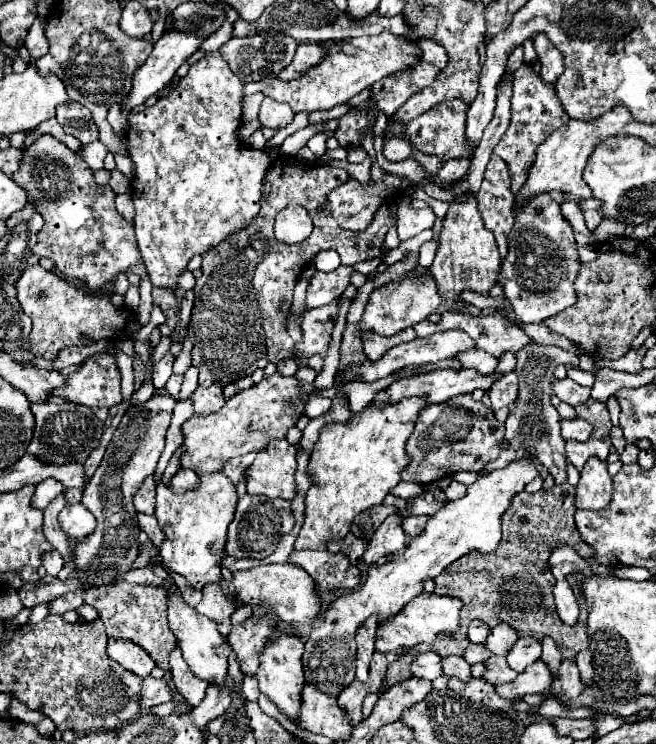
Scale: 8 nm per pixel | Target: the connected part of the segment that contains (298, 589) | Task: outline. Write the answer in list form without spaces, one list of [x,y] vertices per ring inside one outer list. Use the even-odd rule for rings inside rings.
[[[261,564],[245,572],[235,572],[233,584],[237,588],[237,598],[243,604],[251,604],[251,606],[261,604],[267,610],[275,612],[279,620],[289,624],[309,624],[321,612],[321,604],[319,604],[321,598],[317,594],[317,588],[313,586],[313,580],[307,576],[303,568],[295,564]]]

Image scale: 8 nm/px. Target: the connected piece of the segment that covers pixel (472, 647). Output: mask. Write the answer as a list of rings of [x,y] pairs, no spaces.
[[[469,644],[467,646],[467,652],[463,654],[463,658],[469,662],[469,664],[477,664],[477,662],[485,662],[489,658],[489,652],[485,650],[483,644]]]

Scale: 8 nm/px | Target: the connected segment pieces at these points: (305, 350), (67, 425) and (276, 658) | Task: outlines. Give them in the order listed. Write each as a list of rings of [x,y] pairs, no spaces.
[[[333,300],[329,306],[307,310],[303,316],[303,340],[295,346],[297,356],[313,356],[321,354],[325,356],[329,342],[331,342],[331,330],[335,326],[339,300]]]
[[[43,402],[31,404],[31,412],[35,416],[35,434],[27,452],[37,456],[39,460],[49,464],[81,464],[87,460],[89,452],[99,446],[103,422],[89,408],[69,402]]]
[[[281,634],[279,638],[271,640],[265,650],[259,656],[261,666],[255,674],[259,680],[259,690],[265,694],[281,714],[285,714],[293,724],[297,724],[297,716],[301,710],[301,690],[305,686],[305,676],[303,676],[303,642],[295,636]]]

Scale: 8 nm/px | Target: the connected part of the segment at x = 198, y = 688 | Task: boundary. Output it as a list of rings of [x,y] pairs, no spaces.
[[[175,648],[171,652],[171,676],[173,676],[173,682],[175,682],[175,688],[177,692],[183,696],[183,700],[189,704],[189,706],[197,706],[199,700],[205,696],[205,680],[197,678],[189,666],[185,664],[183,656],[181,656],[181,650]]]

